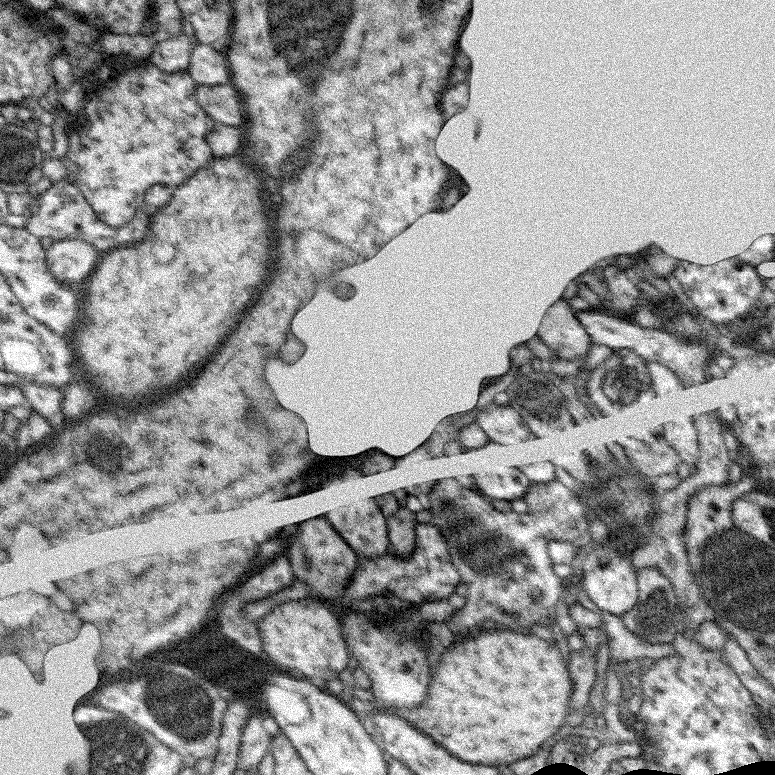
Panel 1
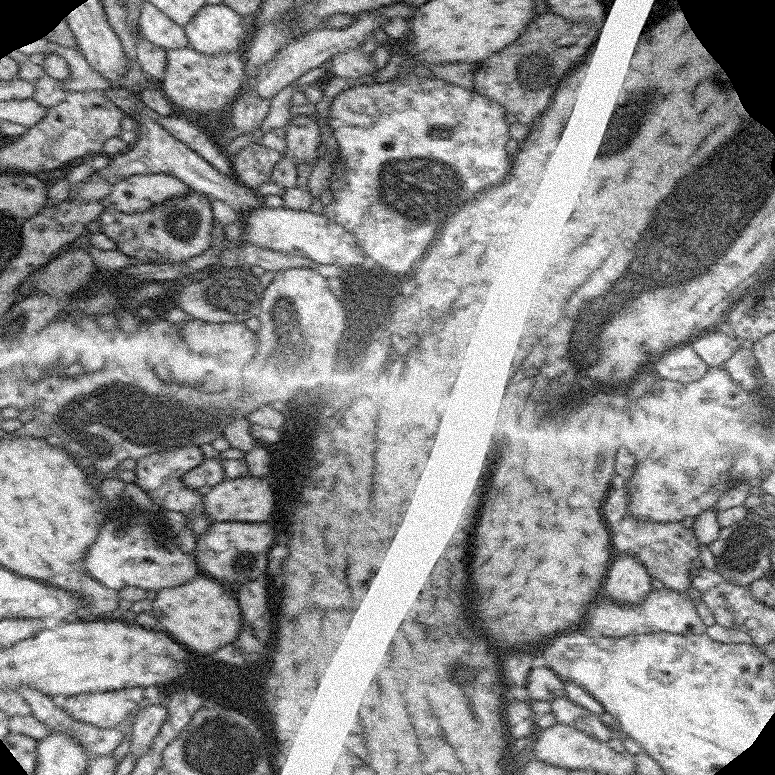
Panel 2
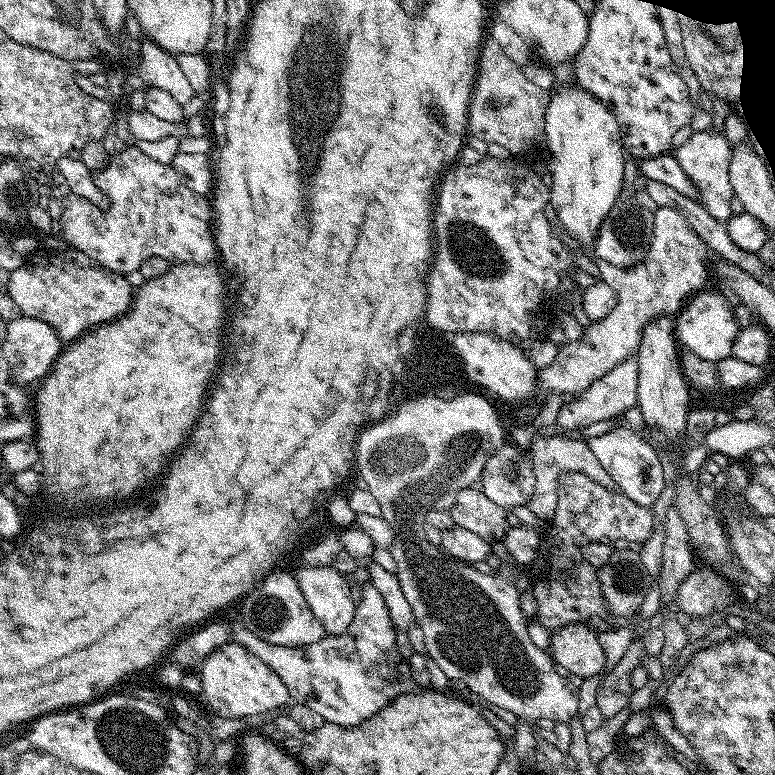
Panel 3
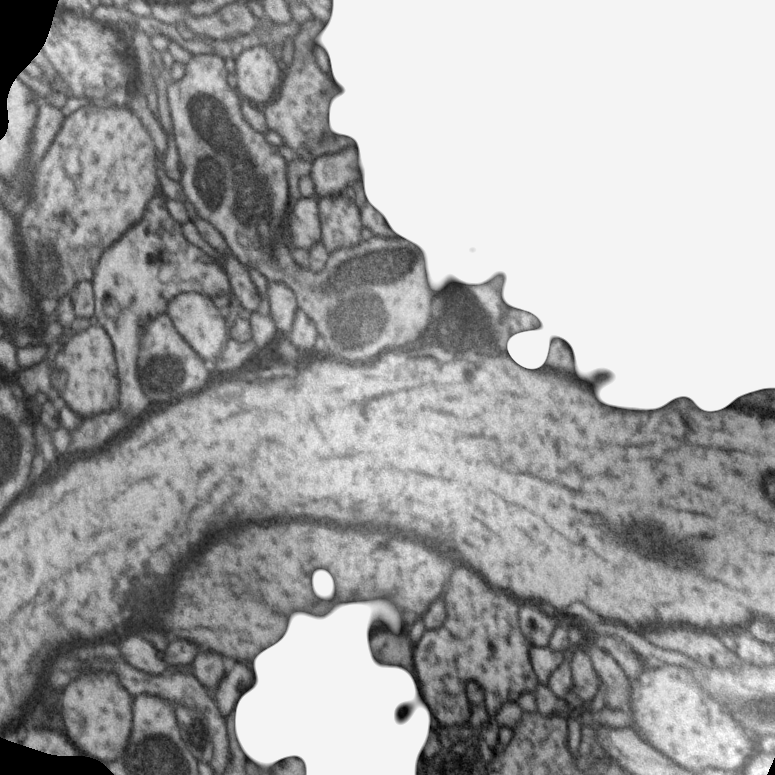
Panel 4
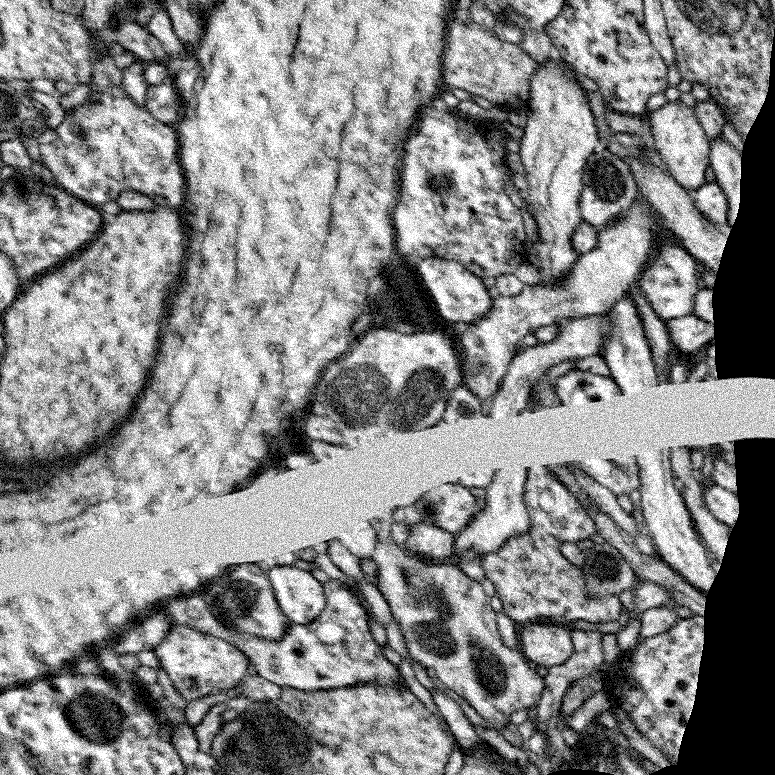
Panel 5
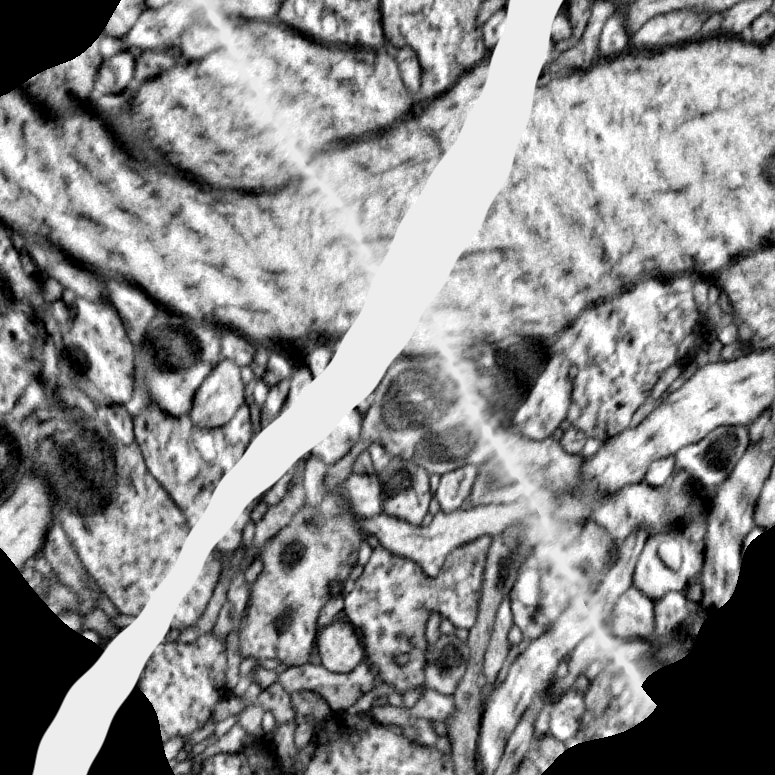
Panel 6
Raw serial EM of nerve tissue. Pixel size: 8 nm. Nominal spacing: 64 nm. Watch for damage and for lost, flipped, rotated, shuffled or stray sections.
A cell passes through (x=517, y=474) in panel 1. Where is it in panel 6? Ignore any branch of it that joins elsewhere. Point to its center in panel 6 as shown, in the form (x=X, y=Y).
(x=363, y=493)

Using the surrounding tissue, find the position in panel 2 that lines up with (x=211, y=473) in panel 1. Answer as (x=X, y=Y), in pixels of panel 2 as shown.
(x=351, y=587)

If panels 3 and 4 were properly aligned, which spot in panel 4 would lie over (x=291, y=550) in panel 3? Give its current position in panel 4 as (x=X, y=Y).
(x=232, y=379)

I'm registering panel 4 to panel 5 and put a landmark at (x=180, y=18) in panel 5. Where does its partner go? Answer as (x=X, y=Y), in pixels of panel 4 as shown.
(x=616, y=646)

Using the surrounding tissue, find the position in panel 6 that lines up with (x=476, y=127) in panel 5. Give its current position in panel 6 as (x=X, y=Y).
(x=700, y=325)

